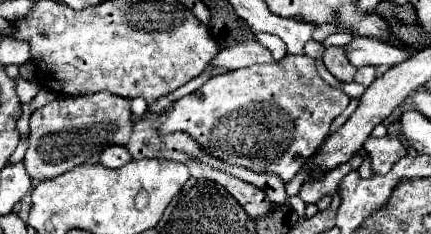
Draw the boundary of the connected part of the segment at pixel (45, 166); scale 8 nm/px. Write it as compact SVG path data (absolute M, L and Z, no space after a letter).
M109 91L55 99L31 115L29 149L23 165L33 181L57 177L75 165L91 161L91 147L95 159L107 145L125 145L131 135L131 127L133 121L129 105L123 101L123 97Z

